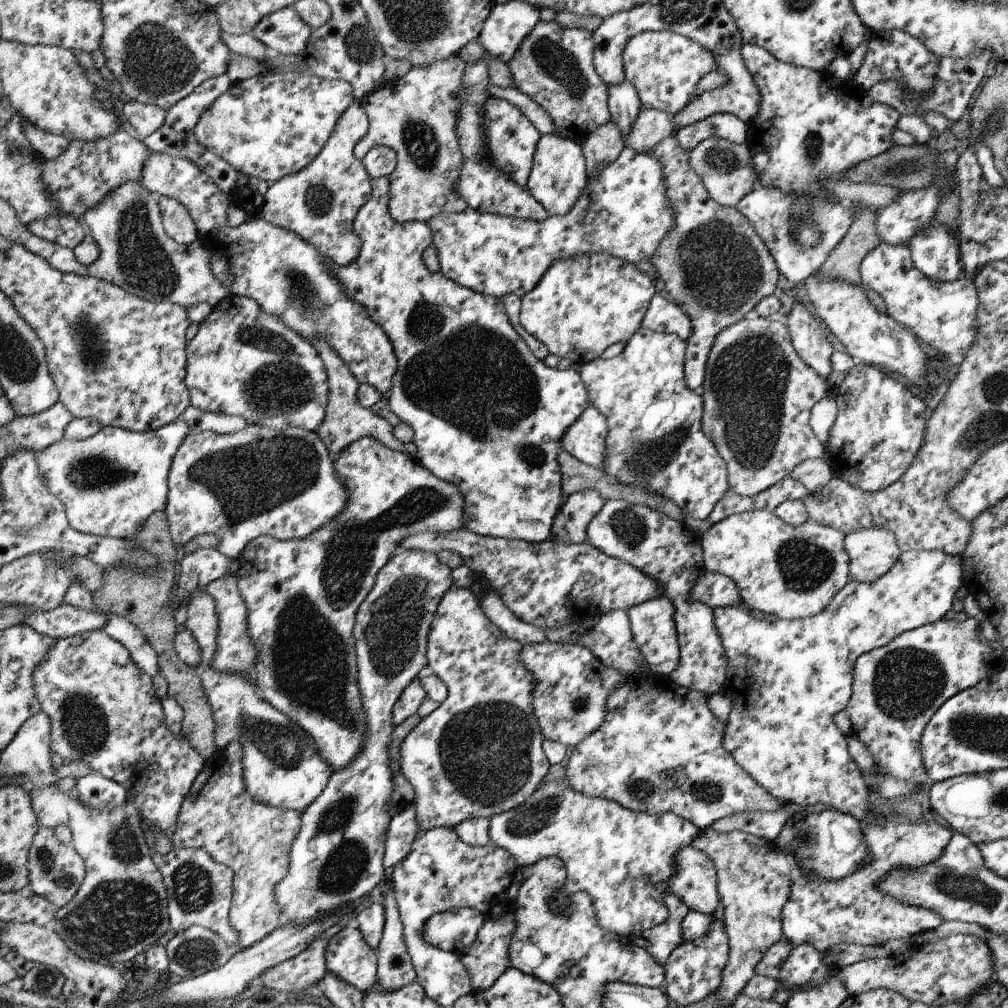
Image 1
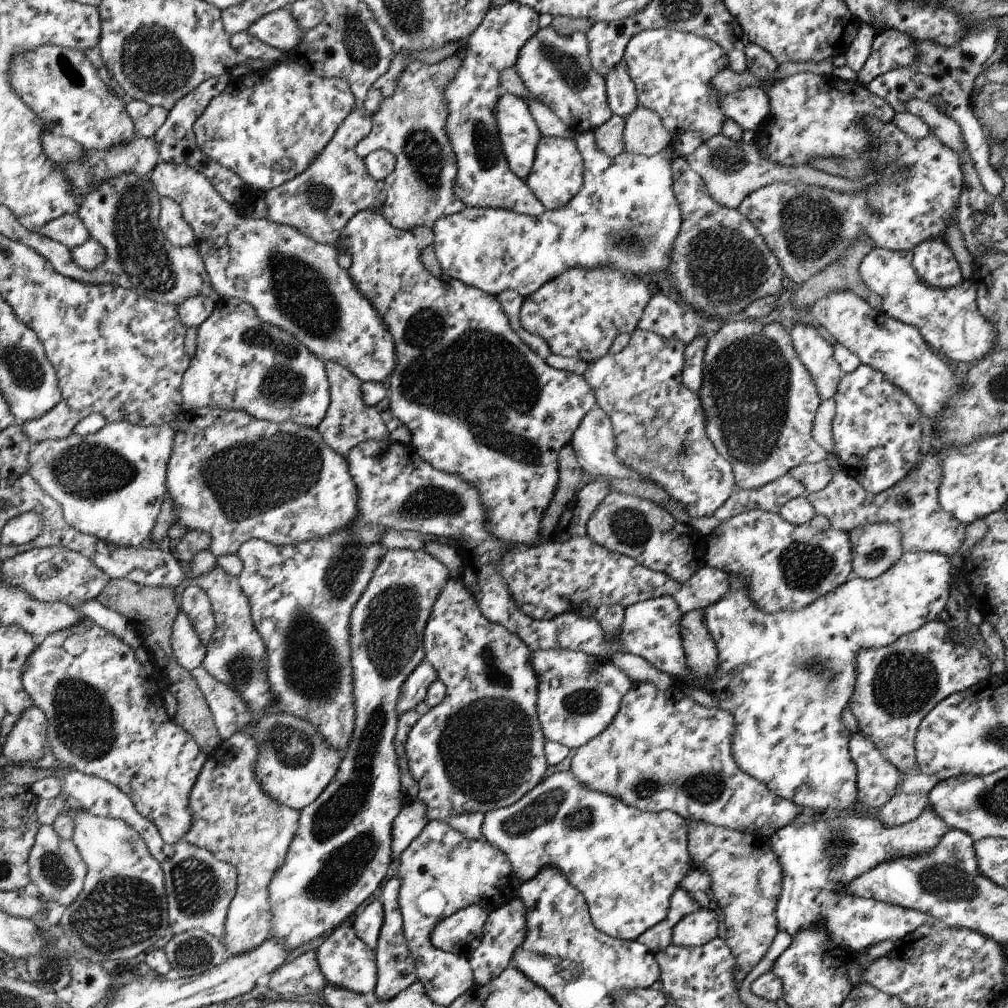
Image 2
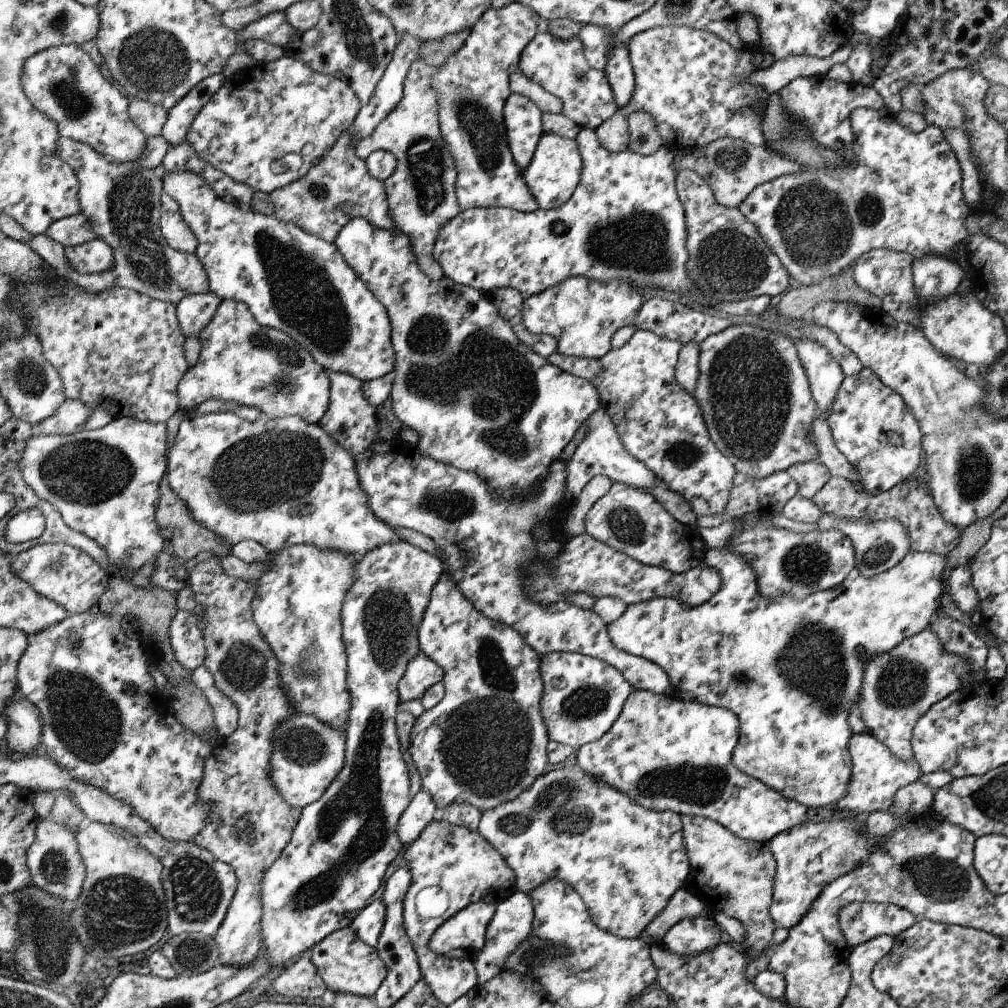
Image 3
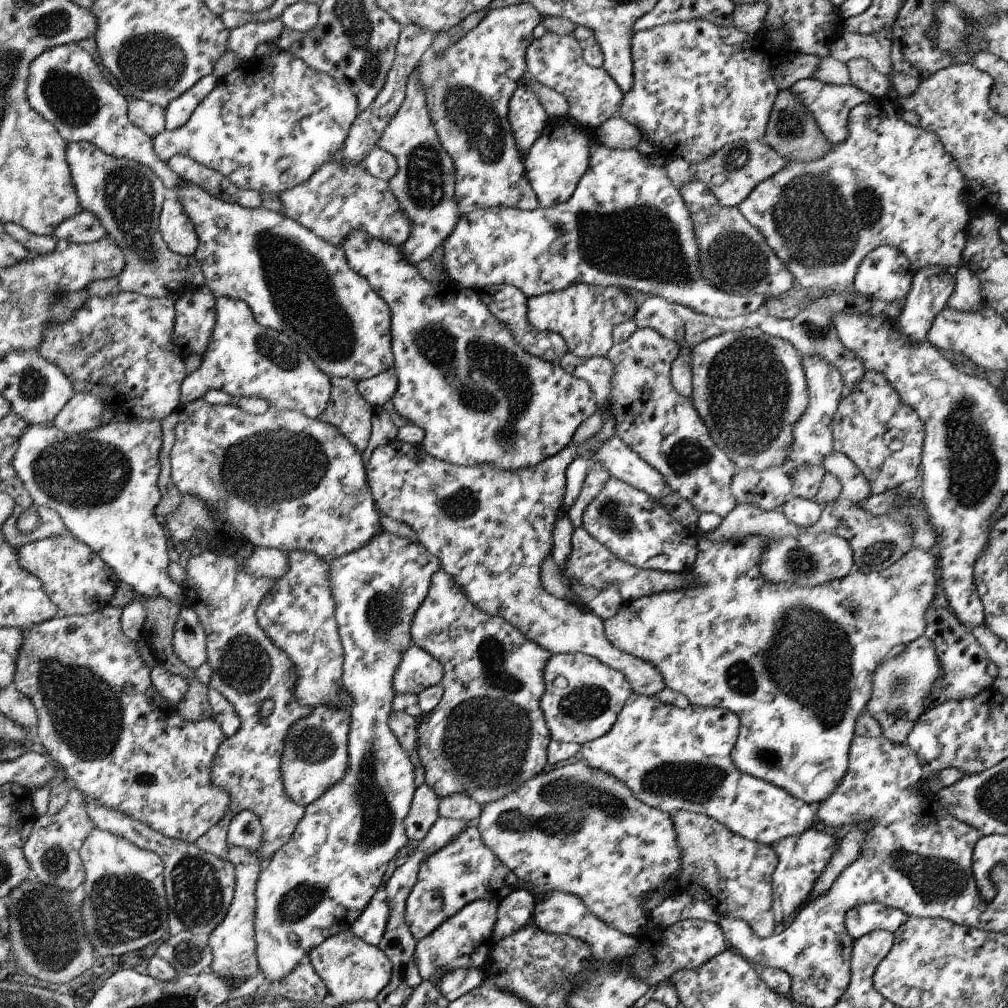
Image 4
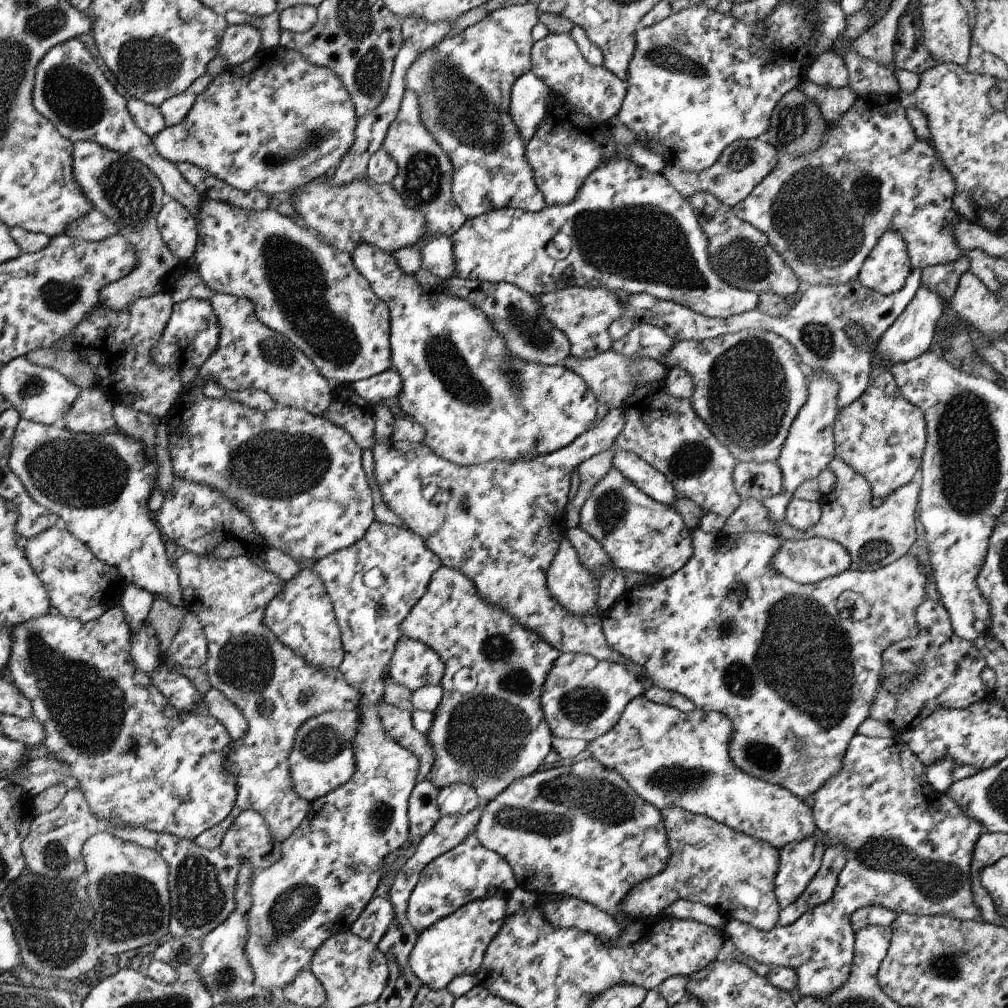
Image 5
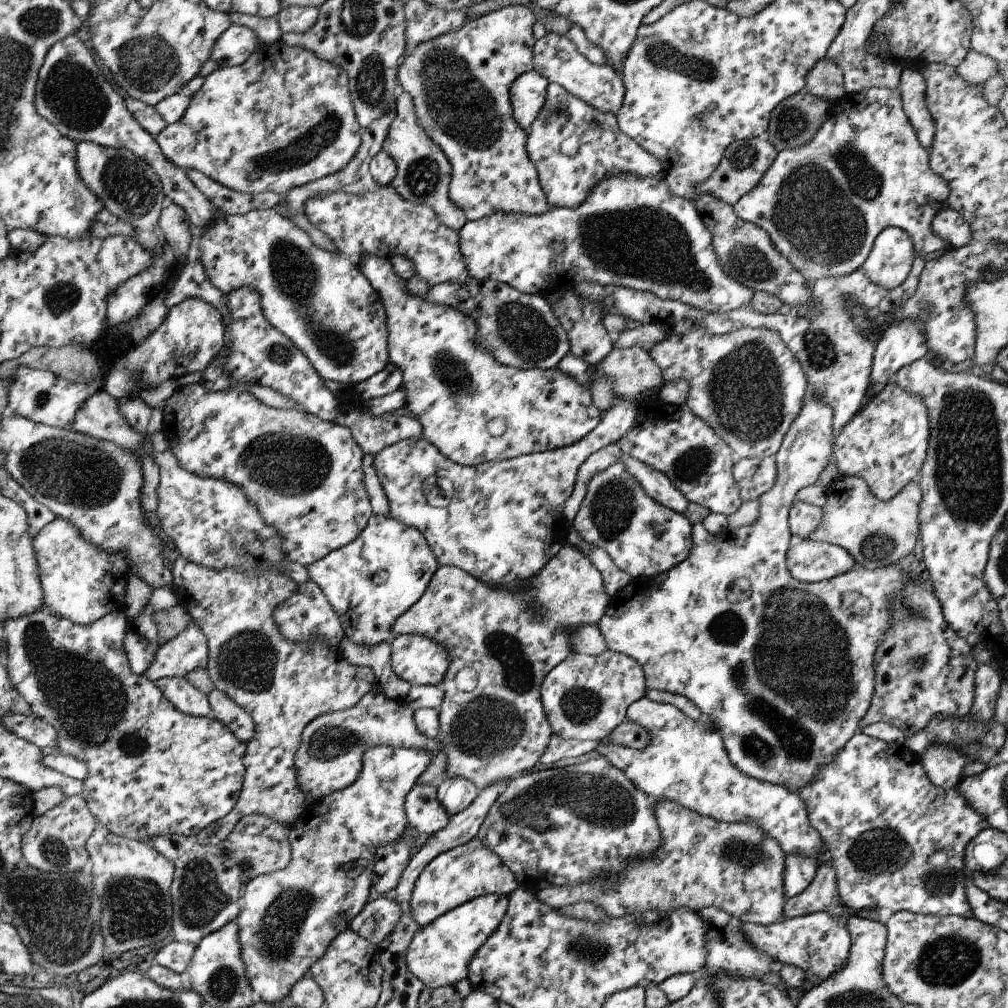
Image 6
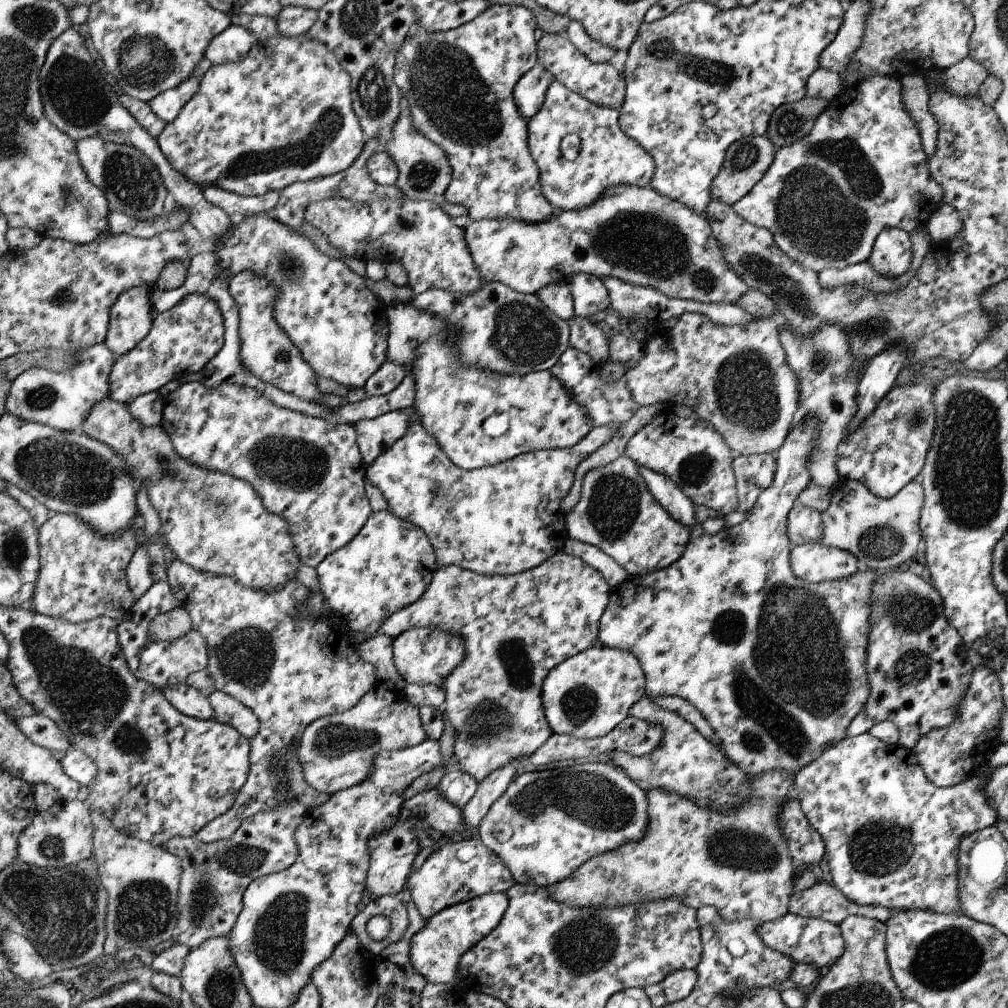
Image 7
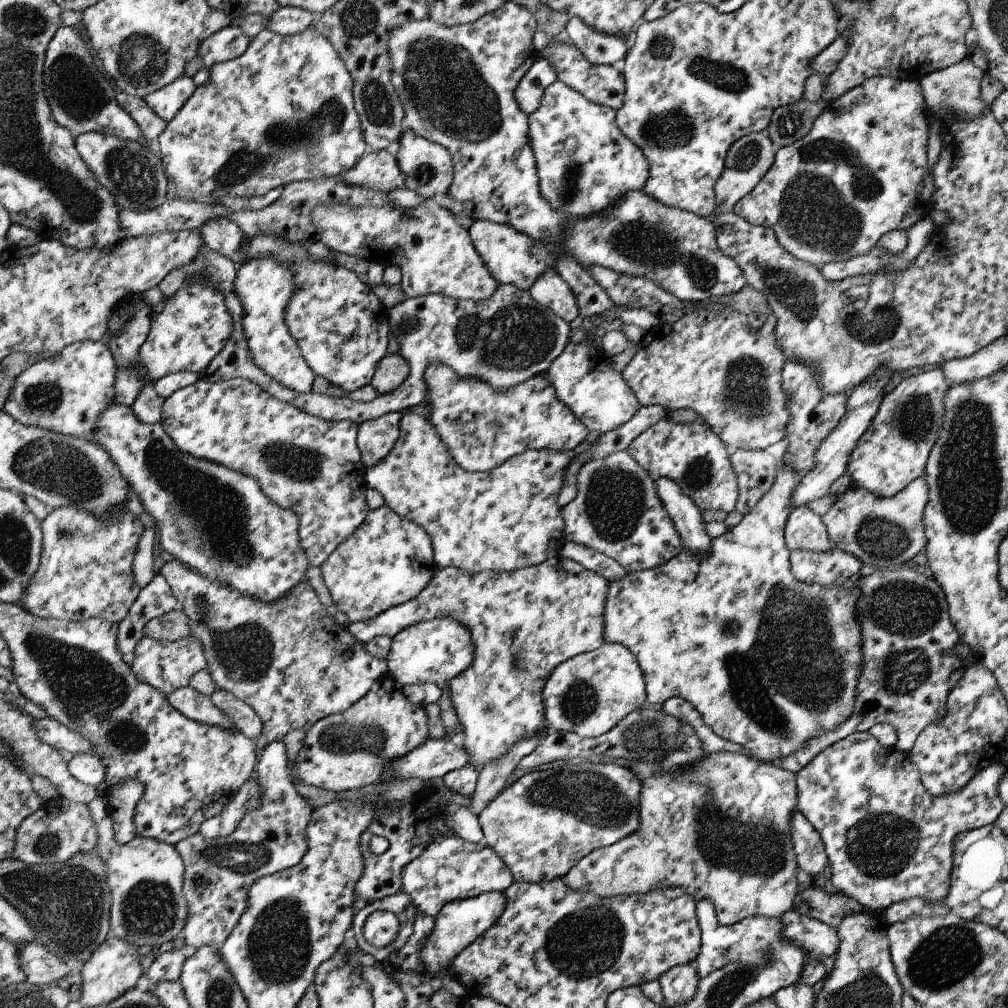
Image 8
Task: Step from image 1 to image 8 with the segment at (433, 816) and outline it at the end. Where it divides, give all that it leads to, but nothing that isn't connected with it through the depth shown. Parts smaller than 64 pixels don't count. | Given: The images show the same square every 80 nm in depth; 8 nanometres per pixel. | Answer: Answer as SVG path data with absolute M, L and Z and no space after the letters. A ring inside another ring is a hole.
M561 556L549 557L539 564L509 572L470 573L457 567L438 569L411 601L384 610L365 622L347 623L345 628L361 645L383 635L395 637L401 630L421 621L447 617L463 625L471 634L475 656L469 668L448 683L457 724L462 731L457 740L468 756L468 765L477 772L503 757L517 741L546 734L541 691L549 673L576 654L595 650L604 642L604 606L609 582L595 571Z

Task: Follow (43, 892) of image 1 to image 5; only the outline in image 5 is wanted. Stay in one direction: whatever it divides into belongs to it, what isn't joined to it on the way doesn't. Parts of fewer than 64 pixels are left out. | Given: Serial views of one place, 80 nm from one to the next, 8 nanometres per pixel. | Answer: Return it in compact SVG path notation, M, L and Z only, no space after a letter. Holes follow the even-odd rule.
M66 790L59 805L52 812L37 815L32 822L31 832L25 838L23 850L25 861L32 873L58 880L75 880L84 875L85 864L81 856L83 843L100 830L99 823L83 799L83 794Z

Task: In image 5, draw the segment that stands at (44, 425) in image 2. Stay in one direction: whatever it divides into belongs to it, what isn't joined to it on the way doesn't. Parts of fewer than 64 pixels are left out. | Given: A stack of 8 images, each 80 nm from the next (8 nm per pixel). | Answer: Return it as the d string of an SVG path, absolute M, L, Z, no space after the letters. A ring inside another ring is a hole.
M81 389L76 402L59 423L74 434L117 434L120 428L113 415L114 405L105 391Z

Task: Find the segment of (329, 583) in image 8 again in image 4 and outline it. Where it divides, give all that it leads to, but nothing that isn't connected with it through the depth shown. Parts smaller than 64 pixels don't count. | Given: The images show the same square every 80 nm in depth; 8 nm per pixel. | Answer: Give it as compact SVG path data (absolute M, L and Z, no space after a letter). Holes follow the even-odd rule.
M382 530L379 535L376 535L367 545L361 549L357 549L353 553L344 555L343 557L329 558L326 560L330 566L330 586L332 597L334 598L336 623L339 627L340 642L344 651L344 662L342 670L342 684L347 693L350 693L352 703L347 708L348 712L348 768L345 771L344 777L336 782L331 788L327 789L316 801L310 802L305 807L304 816L301 817L299 824L292 834L292 838L280 850L277 850L275 856L267 862L267 866L262 868L260 876L256 882L255 900L256 909L254 914L254 941L255 941L255 956L257 964L265 974L265 978L270 982L278 982L286 975L292 972L303 960L307 959L312 948L320 945L327 937L340 933L342 930L349 929L351 922L355 921L360 916L361 911L367 906L367 902L371 900L371 896L375 894L377 886L381 884L383 872L387 862L397 854L397 850L401 850L401 846L407 842L405 836L403 820L411 808L411 800L415 794L415 784L413 782L413 765L403 747L398 742L393 730L389 727L389 716L392 714L392 700L395 694L393 688L393 678L397 674L398 665L401 662L402 655L410 648L412 644L410 637L410 627L414 620L414 615L420 608L425 595L427 594L430 580L433 574L440 569L440 559L433 555L421 543L414 543L406 538L399 538L397 535L391 535Z

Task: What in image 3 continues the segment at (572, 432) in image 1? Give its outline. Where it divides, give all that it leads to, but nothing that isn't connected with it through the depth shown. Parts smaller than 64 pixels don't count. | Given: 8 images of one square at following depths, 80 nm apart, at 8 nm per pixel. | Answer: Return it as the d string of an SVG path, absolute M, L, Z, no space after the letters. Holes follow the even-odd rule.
M603 406L593 412L583 425L586 427L585 434L577 443L576 449L566 464L568 468L567 485L562 500L564 504L570 503L580 493L582 486L595 475L605 475L612 482L617 481L628 487L636 486L639 490L645 488L648 491L658 483L655 475L641 461L634 459L621 445L615 424Z

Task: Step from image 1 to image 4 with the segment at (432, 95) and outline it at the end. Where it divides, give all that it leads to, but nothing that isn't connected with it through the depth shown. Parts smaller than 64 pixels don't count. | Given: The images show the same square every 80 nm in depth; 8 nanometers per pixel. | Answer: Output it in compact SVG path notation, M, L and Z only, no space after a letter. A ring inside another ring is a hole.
M415 68L409 73L406 80L402 105L399 106L393 118L384 126L374 146L388 151L389 154L393 155L393 158L396 158L396 173L387 183L391 194L397 200L400 211L406 216L412 227L407 240L403 242L402 249L404 250L406 261L416 265L419 260L428 258L433 254L445 238L448 237L448 234L455 228L456 222L459 221L459 214L456 200L454 199L455 169L453 161L448 152L443 150L433 128L433 123L428 113L426 94L416 75Z

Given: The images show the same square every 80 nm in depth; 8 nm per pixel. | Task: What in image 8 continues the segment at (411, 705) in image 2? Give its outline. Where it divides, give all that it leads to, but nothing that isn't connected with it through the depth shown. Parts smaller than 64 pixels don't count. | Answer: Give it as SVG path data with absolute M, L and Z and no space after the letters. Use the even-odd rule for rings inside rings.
M443 617L408 626L390 638L387 673L399 686L433 683L439 688L469 668L475 656L470 632L453 619Z

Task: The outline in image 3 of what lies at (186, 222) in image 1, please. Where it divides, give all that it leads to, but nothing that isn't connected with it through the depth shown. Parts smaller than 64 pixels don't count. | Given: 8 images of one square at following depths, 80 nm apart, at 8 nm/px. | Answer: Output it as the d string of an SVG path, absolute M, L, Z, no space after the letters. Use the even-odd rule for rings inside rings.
M167 195L160 198L159 227L164 241L176 251L193 253L196 249L196 236L184 221L179 204Z

